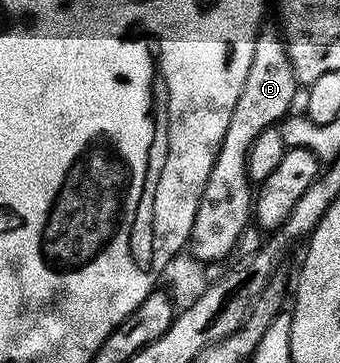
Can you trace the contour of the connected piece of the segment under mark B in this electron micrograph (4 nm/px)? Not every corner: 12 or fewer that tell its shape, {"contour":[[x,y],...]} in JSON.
{"contour":[[264,30],[201,193],[189,252],[211,265],[253,219],[253,141],[296,105],[282,34]]}

